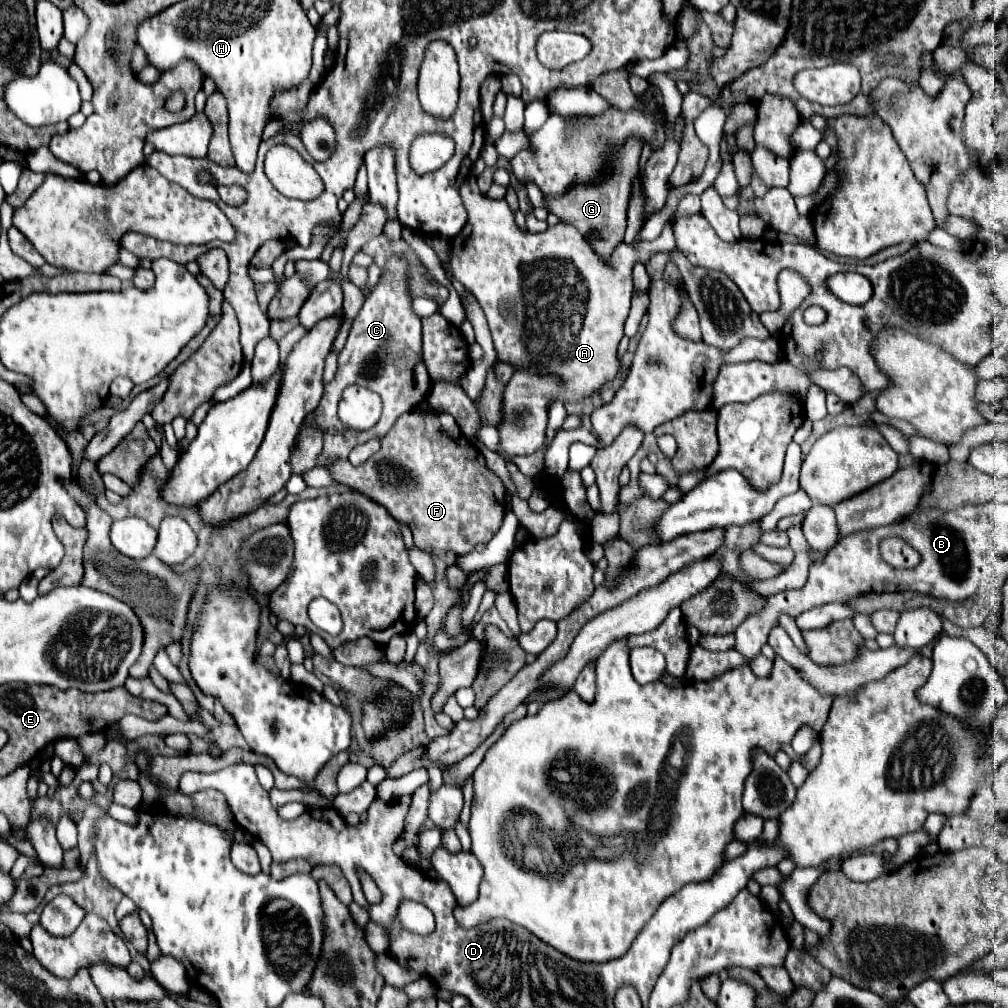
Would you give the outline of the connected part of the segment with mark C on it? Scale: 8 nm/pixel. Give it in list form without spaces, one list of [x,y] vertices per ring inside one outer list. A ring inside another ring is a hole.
[[[400,256],[388,258],[378,286],[372,290],[362,310],[354,318],[346,346],[338,354],[336,378],[324,388],[326,390],[320,406],[306,418],[316,418],[318,426],[324,430],[324,450],[318,456],[318,466],[326,466],[336,458],[346,460],[354,446],[364,444],[370,438],[384,436],[402,414],[426,402],[432,380],[428,378],[426,366],[422,362],[422,324],[412,310],[412,296],[408,290],[408,264]],[[350,384],[376,384],[376,394],[382,398],[382,418],[370,430],[348,428],[338,418],[338,402],[344,388]]]

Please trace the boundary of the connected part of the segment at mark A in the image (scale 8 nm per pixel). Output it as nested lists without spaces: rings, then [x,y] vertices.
[[[474,178],[460,186],[460,198],[468,210],[468,222],[464,230],[450,240],[450,272],[482,306],[498,358],[518,368],[504,392],[504,422],[498,426],[502,448],[512,456],[534,454],[546,444],[546,406],[552,398],[576,402],[582,396],[596,392],[618,373],[621,363],[616,354],[631,307],[632,270],[638,262],[646,266],[654,254],[672,252],[676,248],[672,228],[668,224],[654,242],[634,240],[634,244],[620,244],[614,250],[610,264],[604,264],[592,246],[588,246],[570,225],[560,222],[537,234],[522,232],[516,226],[514,212],[508,208],[506,200],[484,198],[474,184]]]

